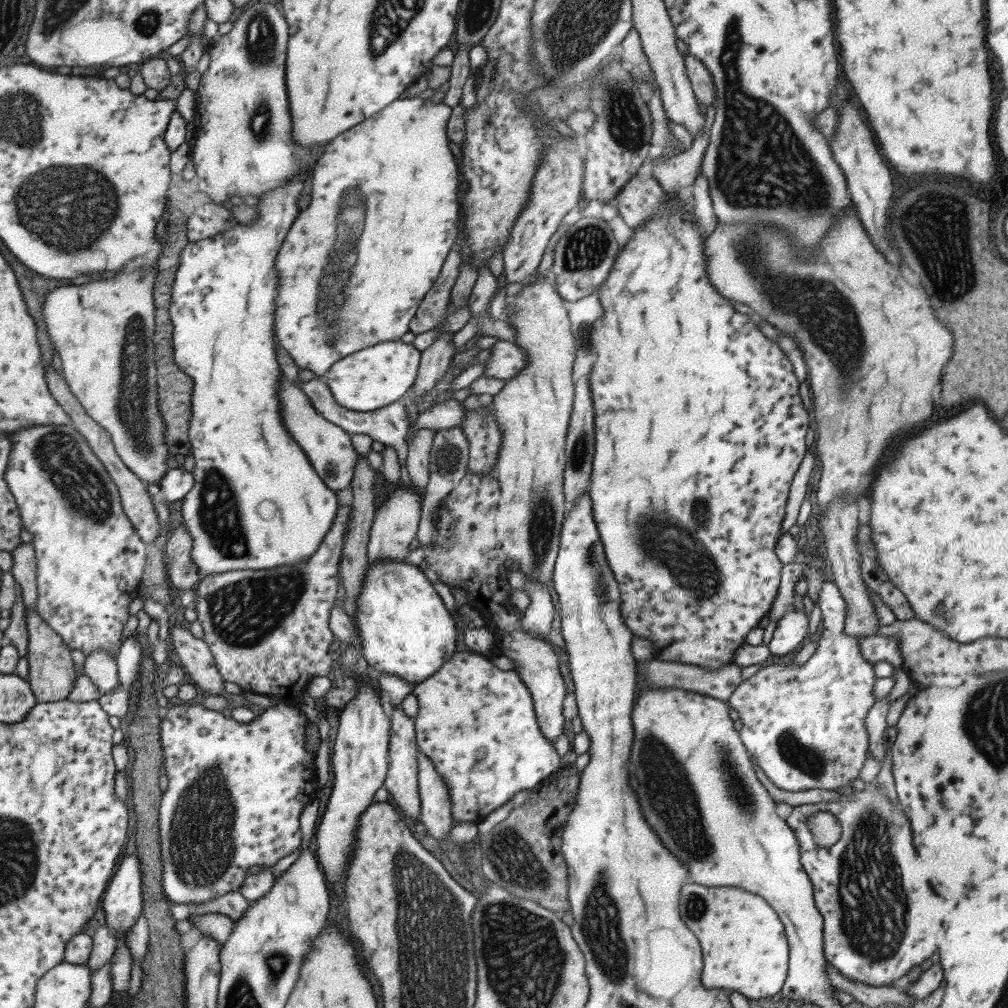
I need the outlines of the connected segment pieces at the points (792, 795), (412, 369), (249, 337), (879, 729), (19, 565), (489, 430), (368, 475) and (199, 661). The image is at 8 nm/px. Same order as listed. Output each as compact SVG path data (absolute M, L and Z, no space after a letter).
M751 760L751 767L755 771L755 775L763 787L767 790L775 804L783 803L789 806L799 806L802 804L813 804L825 802L833 802L842 799L842 794L834 790L800 790L799 792L789 792L788 790L781 790L777 788L768 778L763 774L761 768L754 760Z
M388 341L364 347L334 362L321 378L335 402L343 408L367 412L399 400L414 383L420 352L412 344Z
M301 171L301 172L300 172L300 173L299 173L299 174L298 174L298 175L295 175L295 176L294 176L294 178L293 178L293 179L291 179L291 180L290 180L290 182L289 182L289 183L283 183L283 184L282 184L282 186L281 186L281 187L277 187L277 188L274 188L274 190L273 190L273 191L267 191L267 192L266 192L266 194L263 194L263 195L261 195L261 196L260 196L260 197L259 197L259 198L258 198L258 202L259 202L259 204L257 204L257 208L256 208L256 211L257 211L257 216L255 216L255 222L253 222L253 224L239 224L239 226L235 226L235 228L231 228L231 230L227 230L227 232L221 232L221 234L217 234L217 236L211 236L211 238L205 238L205 240L199 240L199 242L190 242L190 244L189 244L189 246L187 246L187 248L186 248L186 249L185 249L185 251L183 251L183 252L182 252L182 267L181 267L181 268L179 268L179 272L178 272L178 279L177 279L177 280L175 280L175 283L174 283L174 292L173 292L173 293L174 293L174 298L173 298L173 303L171 303L171 306L170 306L170 313L171 313L171 316L172 316L172 317L173 317L173 321L174 321L174 344L175 344L175 357L177 357L177 361L178 361L178 364L179 364L179 365L181 365L181 367L182 367L182 368L183 368L183 369L185 369L185 371L186 371L186 373L187 373L187 374L188 374L188 375L189 375L189 376L192 376L192 379L193 379L193 380L194 380L194 396L193 396L193 419L192 419L192 421L191 421L191 424L192 424L192 425L191 425L191 426L190 426L190 440L191 440L191 444L192 444L192 456L193 456L193 457L194 457L194 462L195 462L195 466L194 466L194 470L193 470L193 473L194 473L194 475L195 475L195 480L197 480L197 482L195 482L195 487L193 487L193 490L191 490L191 492L190 492L190 493L189 493L189 494L188 494L188 495L187 495L187 496L186 496L186 497L185 497L185 498L184 498L184 500L183 500L183 502L182 502L182 518L183 518L183 519L184 519L184 522L183 522L183 523L184 523L184 524L185 524L185 525L186 525L186 529L187 529L187 530L188 530L188 533L189 533L189 534L190 534L190 535L191 535L191 536L193 536L193 538L194 538L194 541L193 541L193 546L192 546L192 559L193 559L193 562L194 562L194 563L195 563L195 564L196 564L196 565L197 565L197 566L198 566L198 569L199 569L199 572L200 572L200 578L201 578L201 579L199 579L199 580L198 580L198 582L199 582L199 586L198 586L198 587L197 587L197 590L198 590L198 592L199 592L199 588L200 588L200 583L201 583L201 582L202 582L202 579L203 579L203 578L205 578L205 577L206 577L206 576L211 576L211 575L215 575L215 574L223 574L223 573L225 573L225 572L231 572L231 571L254 571L254 570L263 570L263 569L267 569L267 570L270 570L270 568L275 568L275 567L281 567L281 566L283 566L283 565L286 565L286 564L291 564L291 563L301 563L301 562L303 562L303 561L304 561L304 560L305 560L305 559L309 559L309 558L310 558L310 556L311 556L311 555L313 555L313 554L314 554L314 552L315 552L315 551L316 551L316 550L317 550L317 548L318 548L318 546L319 546L319 543L320 543L320 542L321 542L321 541L322 541L322 538L323 538L323 537L324 537L324 536L325 536L325 534L326 534L326 532L327 532L327 531L328 531L328 530L329 530L329 529L330 529L330 526L331 526L331 523L332 523L332 520L333 520L333 519L334 519L334 516L335 516L335 515L336 515L336 510L337 510L337 509L338 509L338 502L337 502L337 499L336 499L336 496L335 496L335 493L334 493L334 491L332 491L332 490L331 490L331 489L329 489L329 488L327 488L327 485L325 485L325 484L323 484L323 481L321 481L321 480L320 480L320 479L319 479L319 478L318 478L318 473L316 473L316 472L315 472L315 471L314 471L314 468L311 468L311 465L312 465L312 464L311 464L311 463L310 463L310 461L309 461L309 458L308 458L308 457L307 457L307 456L306 456L306 453L304 453L304 452L303 452L303 451L302 451L302 448L299 448L299 445L298 445L298 444L297 444L297 443L296 443L296 442L295 442L295 439L294 439L294 437L292 437L292 436L291 436L291 435L290 435L290 432L289 432L289 431L288 431L288 430L287 430L287 429L286 429L286 425L284 425L284 424L283 424L283 421L282 421L282 413L281 413L281 412L280 412L280 398L279 398L279 397L278 397L278 384L279 384L279 381L280 381L280 379L281 379L281 378L283 378L283 376L282 376L282 370L281 370L281 369L280 369L280 368L279 368L279 363L278 363L278 362L277 362L277 361L276 361L276 352L275 352L275 349L274 349L274 348L273 348L273 346L271 346L271 345L273 345L273 334L274 334L274 331L275 331L275 330L274 330L274 312L275 312L275 309L276 309L276 306L275 306L275 303L274 303L274 298L275 298L275 297L276 297L276 296L277 296L277 293L278 293L278 286L279 286L279 285L280 285L280 280L279 280L279 276L277 276L277 272L275 272L275 266L273 266L273 262L275 262L275 257L276 257L276 256L277 256L277 253L278 253L278 252L279 252L279 249L280 249L280 248L281 248L281 243L283 243L283 240L284 240L284 239L286 239L286 233L287 233L287 232L288 232L288 231L290 231L290 227L291 227L291 225L293 225L293 221L295 221L295 218L296 218L296 217L297 217L297 216L298 216L298 205L297 205L297 202L298 202L298 198L297 198L297 197L298 197L298 196L299 196L299 192L301 192L301 190L303 190L303 182L305 182L305 180L307 180L307 176L309 176L309 173L307 173L307 171Z
M886 696L882 700L874 702L873 706L869 708L867 716L865 716L865 722L863 722L868 736L869 754L880 764L883 760L884 746L882 736L887 728L885 720L888 708L889 701L888 696Z
M25 543L13 552L15 560L11 570L17 585L24 590L24 601L28 608L37 609L39 602L38 558L34 544Z
M463 406L464 418L457 427L465 435L468 442L467 471L485 476L495 469L501 433L491 407L476 406L471 411Z
M359 455L354 464L353 480L351 480L349 486L349 489L352 492L352 501L350 502L350 504L352 504L350 509L351 515L348 525L346 526L346 534L344 535L344 543L338 564L338 574L342 579L343 590L345 590L345 595L343 596L343 610L350 618L353 626L355 601L358 599L357 595L360 591L360 586L363 584L362 578L364 572L368 569L366 544L368 541L370 524L375 511L373 484L374 470L369 467L365 457L366 455Z
M183 622L174 625L169 633L182 666L194 678L197 687L211 695L219 694L225 688L225 680L214 660L214 652L206 641L195 638Z

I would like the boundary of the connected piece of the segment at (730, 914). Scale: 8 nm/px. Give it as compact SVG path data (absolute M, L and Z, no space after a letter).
M685 884L679 894L679 918L699 940L703 952L703 988L729 988L751 1000L771 997L780 991L787 972L788 944L782 922L763 898L740 888L705 888L701 884Z

